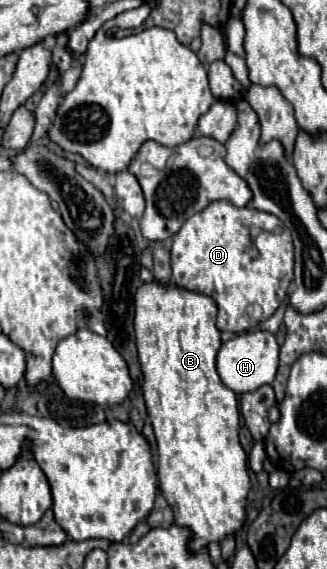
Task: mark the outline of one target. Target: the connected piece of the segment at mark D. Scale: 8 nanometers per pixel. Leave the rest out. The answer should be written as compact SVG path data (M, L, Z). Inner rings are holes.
M215 201L201 213L189 217L173 235L171 247L173 283L181 289L209 295L219 307L219 331L243 333L253 331L257 323L265 321L285 299L285 291L293 279L293 241L283 221L271 213L253 207L235 207L231 201Z

